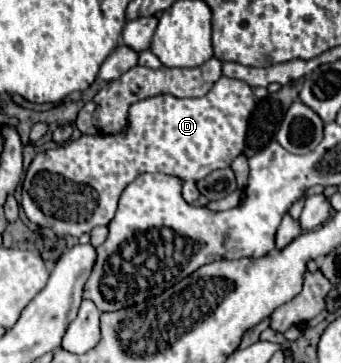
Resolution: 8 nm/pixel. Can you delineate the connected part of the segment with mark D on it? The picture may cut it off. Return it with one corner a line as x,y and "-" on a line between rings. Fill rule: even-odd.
222,76
212,90
202,98
174,98
172,94
158,94
154,98
144,98
142,102
130,104
128,110
128,126
120,134
104,134
104,136
88,136
60,144
56,148
38,152
30,162
24,182
22,182
22,208
30,222
42,228
54,230
58,236
80,236
90,232
94,226
106,226
116,212
118,198
122,190
144,172
164,172
170,176
182,178
182,196
188,204
194,204
200,196
196,182
206,178
212,170
226,168
232,164
236,156
242,154
246,142
248,118
254,108
252,88
236,78
-
38,174
38,206
30,196
30,188

